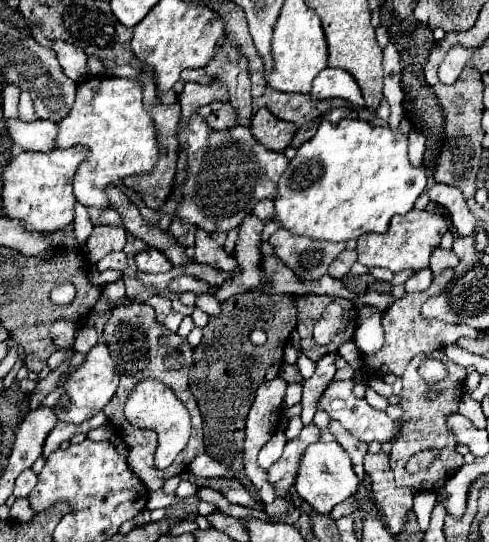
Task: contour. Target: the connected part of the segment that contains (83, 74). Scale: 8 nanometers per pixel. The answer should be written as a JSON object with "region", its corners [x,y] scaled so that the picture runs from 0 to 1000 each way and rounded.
{"region":[[[59,46],[59,50],[67,54],[67,65],[72,65],[72,72],[76,72],[84,83],[96,83],[96,87],[112,90],[129,135],[133,135],[141,146],[149,146],[149,149],[174,149],[174,146],[182,146],[178,101],[174,101],[174,94],[166,94],[162,87],[153,87],[153,83],[133,76],[100,76],[100,72],[88,68],[88,61],[80,57],[80,50],[72,50],[72,46]]]}

